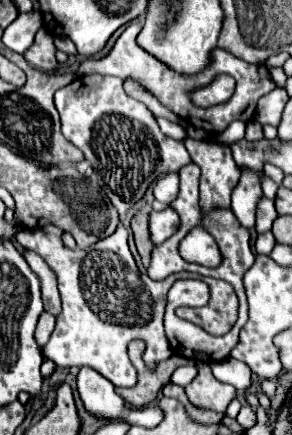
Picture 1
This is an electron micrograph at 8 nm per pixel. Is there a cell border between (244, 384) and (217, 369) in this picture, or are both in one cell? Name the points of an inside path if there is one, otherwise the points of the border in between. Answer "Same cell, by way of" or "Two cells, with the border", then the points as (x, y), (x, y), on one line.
Same cell, by way of (231, 375)

